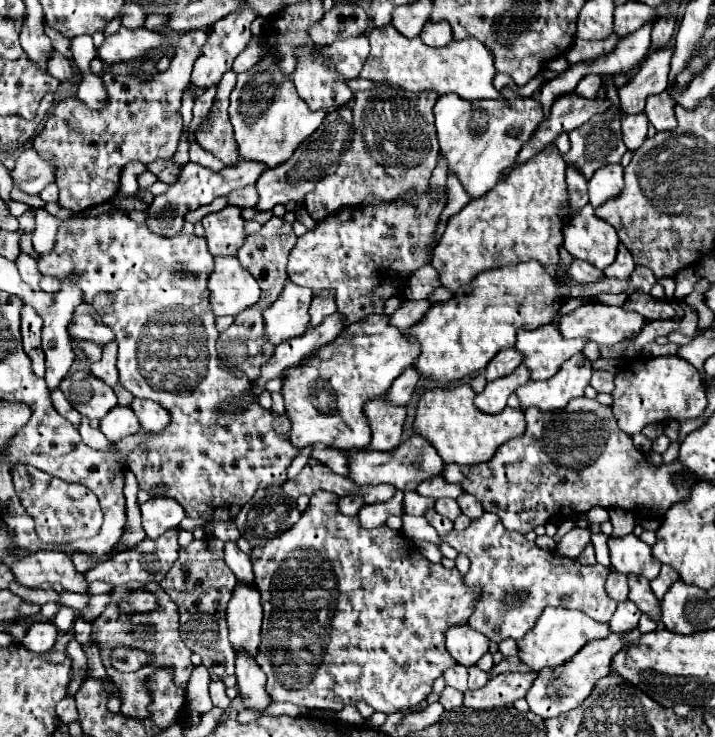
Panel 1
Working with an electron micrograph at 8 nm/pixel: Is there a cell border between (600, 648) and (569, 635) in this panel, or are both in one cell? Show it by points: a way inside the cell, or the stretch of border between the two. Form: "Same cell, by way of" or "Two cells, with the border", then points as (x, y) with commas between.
Two cells, with the border (537, 672), (544, 668), (555, 668), (562, 665), (589, 641), (605, 638), (610, 632)

